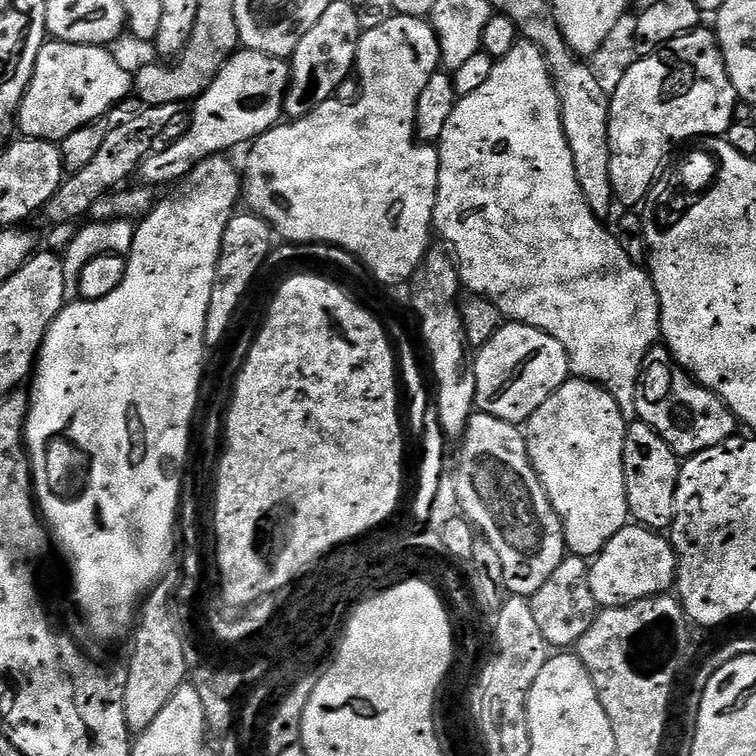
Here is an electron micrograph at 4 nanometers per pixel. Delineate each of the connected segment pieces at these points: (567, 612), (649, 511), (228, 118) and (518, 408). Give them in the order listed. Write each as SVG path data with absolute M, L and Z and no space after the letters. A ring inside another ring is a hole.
M565 555L558 570L554 570L554 574L550 574L550 578L546 578L546 582L542 582L542 586L538 586L538 590L530 598L534 619L542 629L542 638L546 638L553 649L571 649L596 621L598 605L594 594L590 594L589 567L589 561L585 557Z
M643 422L628 424L624 439L624 477L631 519L645 528L668 530L676 519L676 487L681 461L672 447L656 431Z
M237 50L224 63L212 85L194 102L185 132L167 148L144 159L138 169L139 178L145 180L141 181L148 186L172 186L208 157L231 153L231 148L239 144L251 145L252 141L281 123L289 79L290 64L287 59Z
M515 322L501 323L500 329L482 346L474 356L474 367L476 370L476 408L479 411L490 414L494 418L502 418L502 422L510 422L517 426L527 425L528 420L570 378L568 366L568 355L558 342L550 334L538 330L529 324L518 324Z

